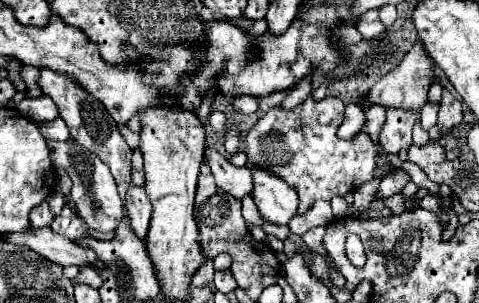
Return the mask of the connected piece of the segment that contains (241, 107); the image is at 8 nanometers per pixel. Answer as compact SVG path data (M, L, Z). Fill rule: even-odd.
M237 95L233 99L233 109L241 115L253 115L259 109L259 99L257 97L249 97L249 95Z

